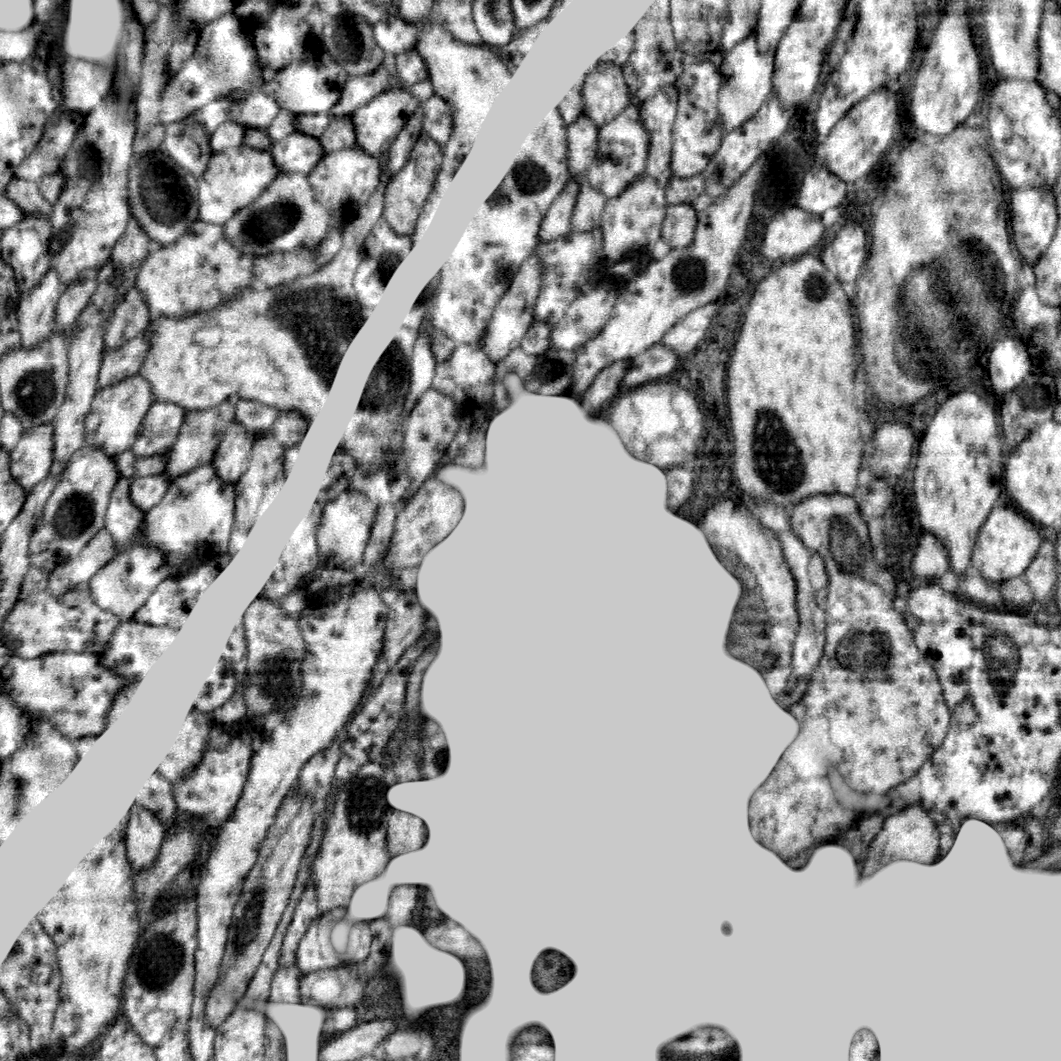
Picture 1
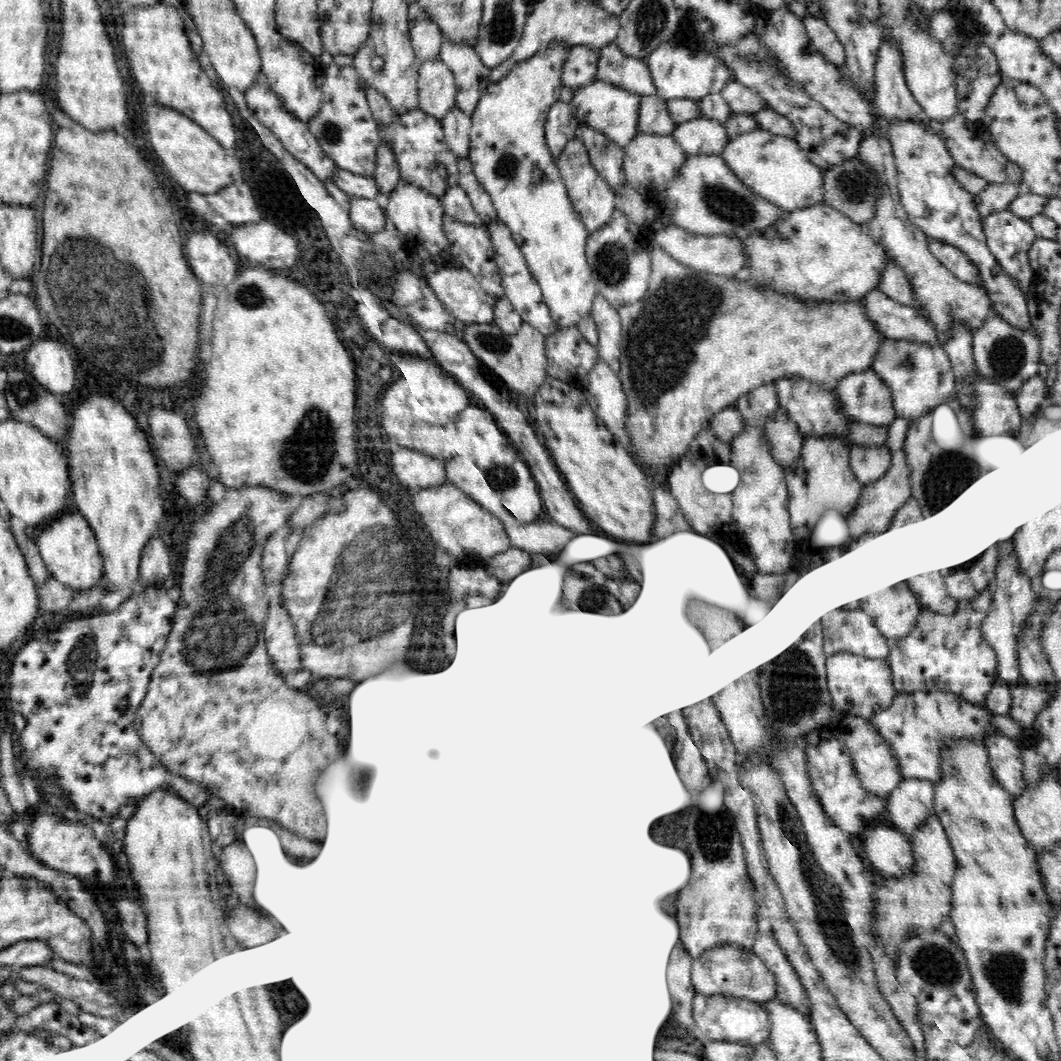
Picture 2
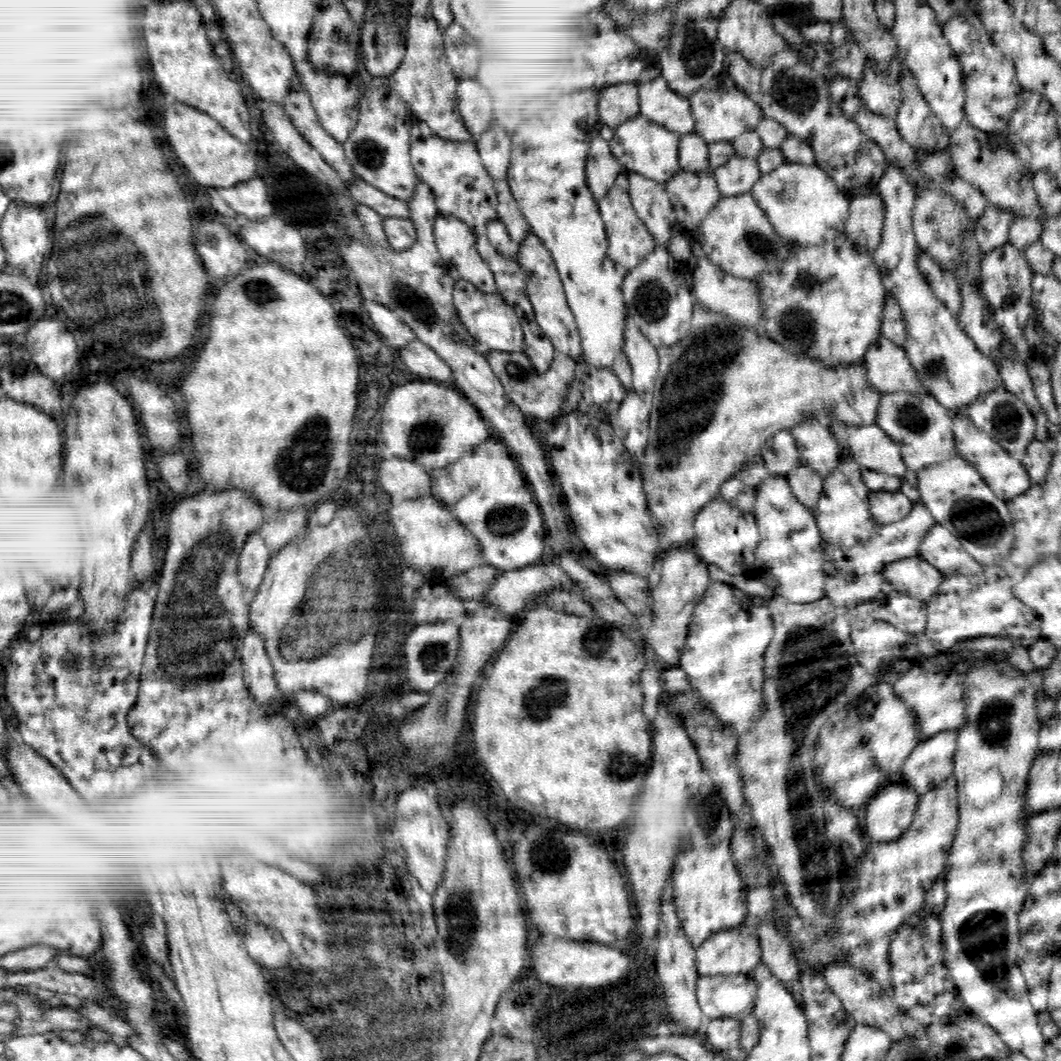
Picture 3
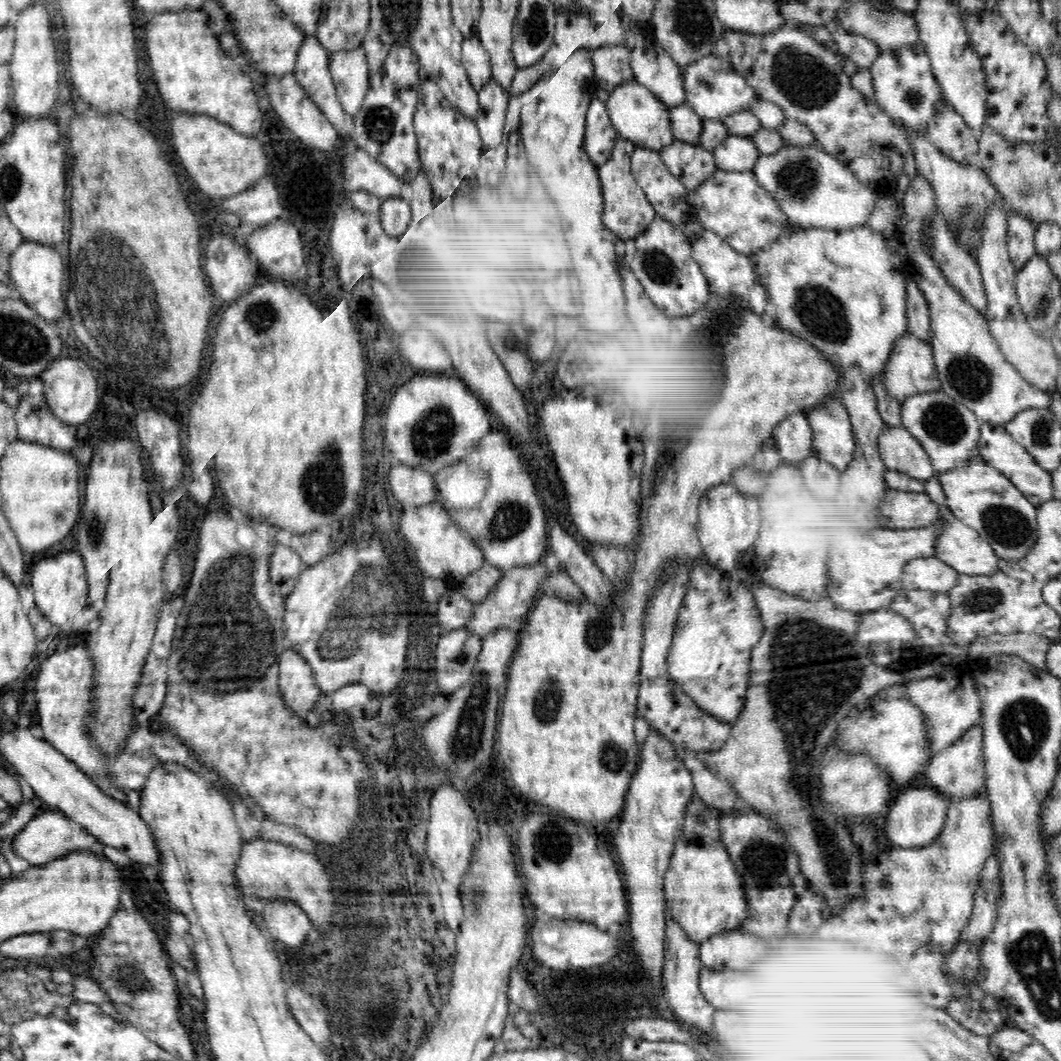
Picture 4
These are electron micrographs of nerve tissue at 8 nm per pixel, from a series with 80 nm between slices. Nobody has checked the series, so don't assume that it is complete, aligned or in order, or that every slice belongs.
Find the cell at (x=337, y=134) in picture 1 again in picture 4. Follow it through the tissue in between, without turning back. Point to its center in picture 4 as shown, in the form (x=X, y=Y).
(x=685, y=124)

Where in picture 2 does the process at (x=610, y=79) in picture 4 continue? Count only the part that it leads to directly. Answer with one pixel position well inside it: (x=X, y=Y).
(x=580, y=68)

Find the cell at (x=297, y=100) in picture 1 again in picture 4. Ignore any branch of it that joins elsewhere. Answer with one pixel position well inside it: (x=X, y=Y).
(x=713, y=91)

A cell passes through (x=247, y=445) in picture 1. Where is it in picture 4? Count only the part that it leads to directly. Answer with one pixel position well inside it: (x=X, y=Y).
(x=823, y=479)

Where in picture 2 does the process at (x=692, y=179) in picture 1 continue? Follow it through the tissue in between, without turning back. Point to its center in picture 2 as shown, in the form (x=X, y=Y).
(x=359, y=187)

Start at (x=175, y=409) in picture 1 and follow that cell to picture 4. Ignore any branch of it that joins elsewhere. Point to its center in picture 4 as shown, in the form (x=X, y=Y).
(x=905, y=455)

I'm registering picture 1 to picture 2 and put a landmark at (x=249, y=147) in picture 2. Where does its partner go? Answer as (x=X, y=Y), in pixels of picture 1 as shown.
(x=807, y=134)

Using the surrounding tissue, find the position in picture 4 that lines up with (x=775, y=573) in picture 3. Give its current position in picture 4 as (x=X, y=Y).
(x=776, y=564)

